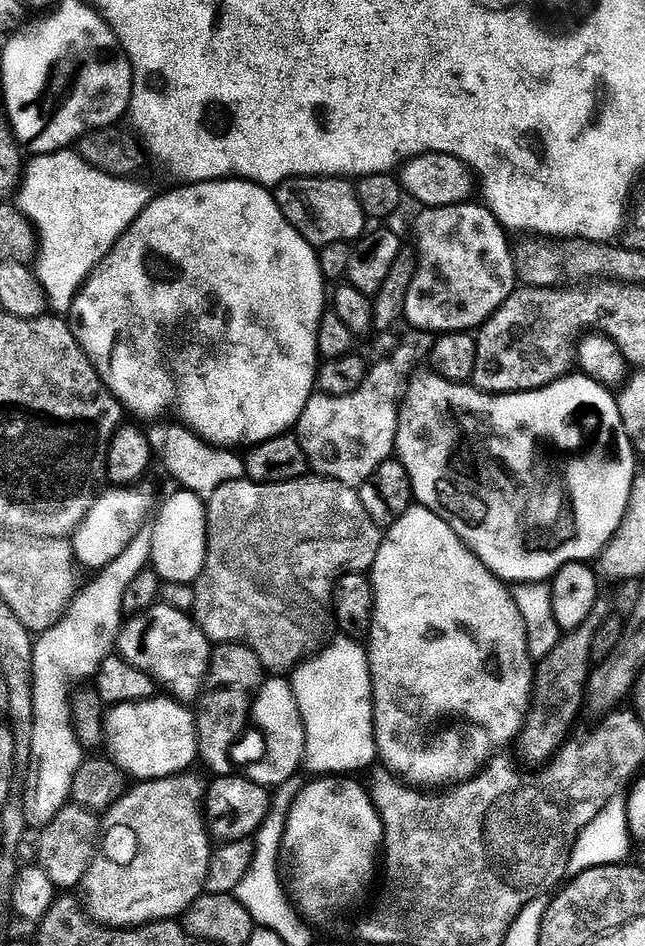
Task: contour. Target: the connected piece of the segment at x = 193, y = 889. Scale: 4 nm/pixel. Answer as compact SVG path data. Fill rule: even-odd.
M183 772L176 775L153 778L151 780L137 781L127 789L113 804L113 811L124 818L125 822L116 824L106 834L106 853L95 855L87 874L81 880L81 889L92 897L91 913L97 914L102 908L101 900L106 901L104 912L110 916L114 912L115 921L133 912L135 919L144 920L152 917L155 920L175 919L181 917L185 910L203 895L206 878L214 851L213 844L203 826L205 816L205 781L192 775L192 772ZM122 868L154 868L152 883L132 882L131 878L121 874Z

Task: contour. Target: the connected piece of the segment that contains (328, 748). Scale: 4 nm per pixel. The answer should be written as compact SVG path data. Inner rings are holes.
M336 640L321 656L309 655L296 665L290 681L300 707L301 720L305 728L305 757L320 774L348 774L351 768L368 768L377 763L375 744L374 710L372 697L368 695L368 677L372 667L368 665L368 654L363 643L356 640Z

